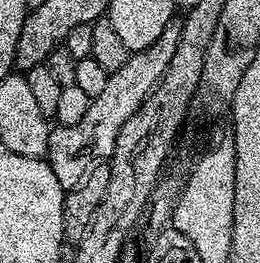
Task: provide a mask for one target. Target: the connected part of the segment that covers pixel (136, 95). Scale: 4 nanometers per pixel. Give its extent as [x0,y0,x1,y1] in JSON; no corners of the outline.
[46,17,182,192]

